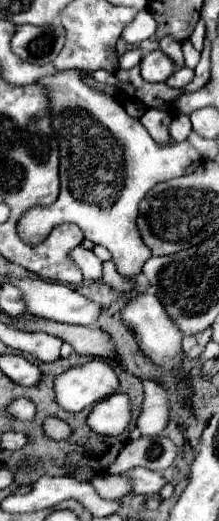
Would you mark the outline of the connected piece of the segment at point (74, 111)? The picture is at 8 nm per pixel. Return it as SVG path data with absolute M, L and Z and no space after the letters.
M78 69L60 71L58 75L40 79L40 83L48 87L50 101L52 101L52 125L60 141L60 181L62 185L60 185L60 195L56 203L48 207L31 208L22 216L17 225L18 235L25 243L37 244L46 239L46 233L50 233L54 225L74 223L84 231L86 239L90 239L92 243L104 245L110 251L116 271L122 277L136 279L142 273L142 265L152 257L152 251L144 245L142 235L136 227L140 201L146 197L146 193L156 183L182 177L190 173L190 167L192 169L198 167L202 163L200 153L188 141L158 145L150 137L150 133L144 129L144 125L138 119L132 119L114 97L108 97L96 89L90 89L84 83L82 73Z

